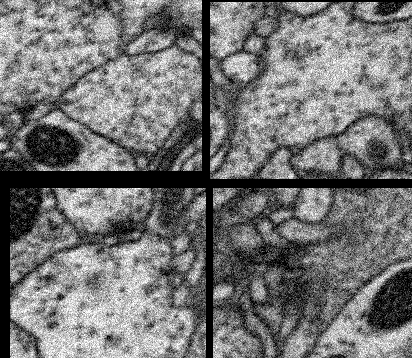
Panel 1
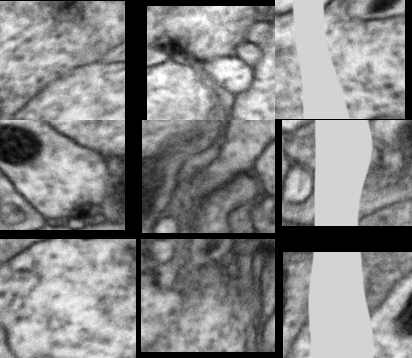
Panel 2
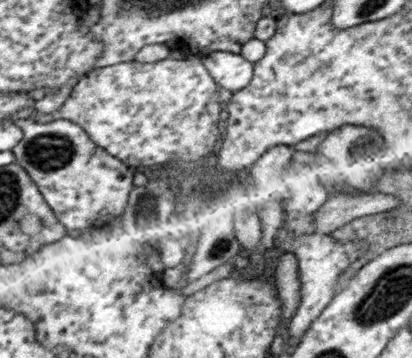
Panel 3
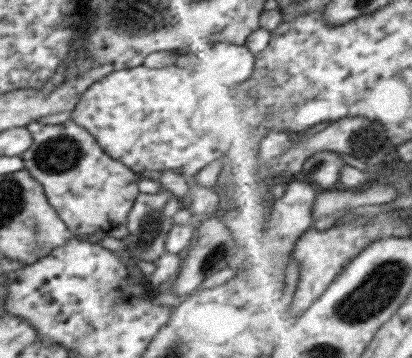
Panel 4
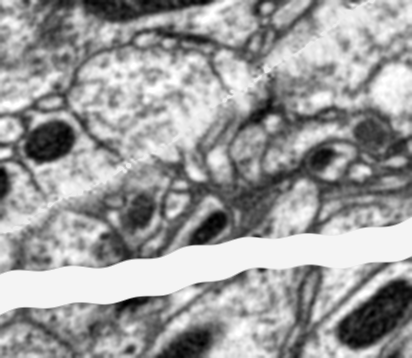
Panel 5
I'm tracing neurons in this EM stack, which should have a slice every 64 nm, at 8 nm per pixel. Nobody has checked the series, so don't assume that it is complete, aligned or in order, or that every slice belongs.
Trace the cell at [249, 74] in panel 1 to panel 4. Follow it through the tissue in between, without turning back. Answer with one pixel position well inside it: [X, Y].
[234, 64]

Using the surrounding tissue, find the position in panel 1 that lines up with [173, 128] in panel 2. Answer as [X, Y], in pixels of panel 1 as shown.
[176, 125]

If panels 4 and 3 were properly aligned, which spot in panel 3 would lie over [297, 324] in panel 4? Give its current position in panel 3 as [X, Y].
[307, 329]

